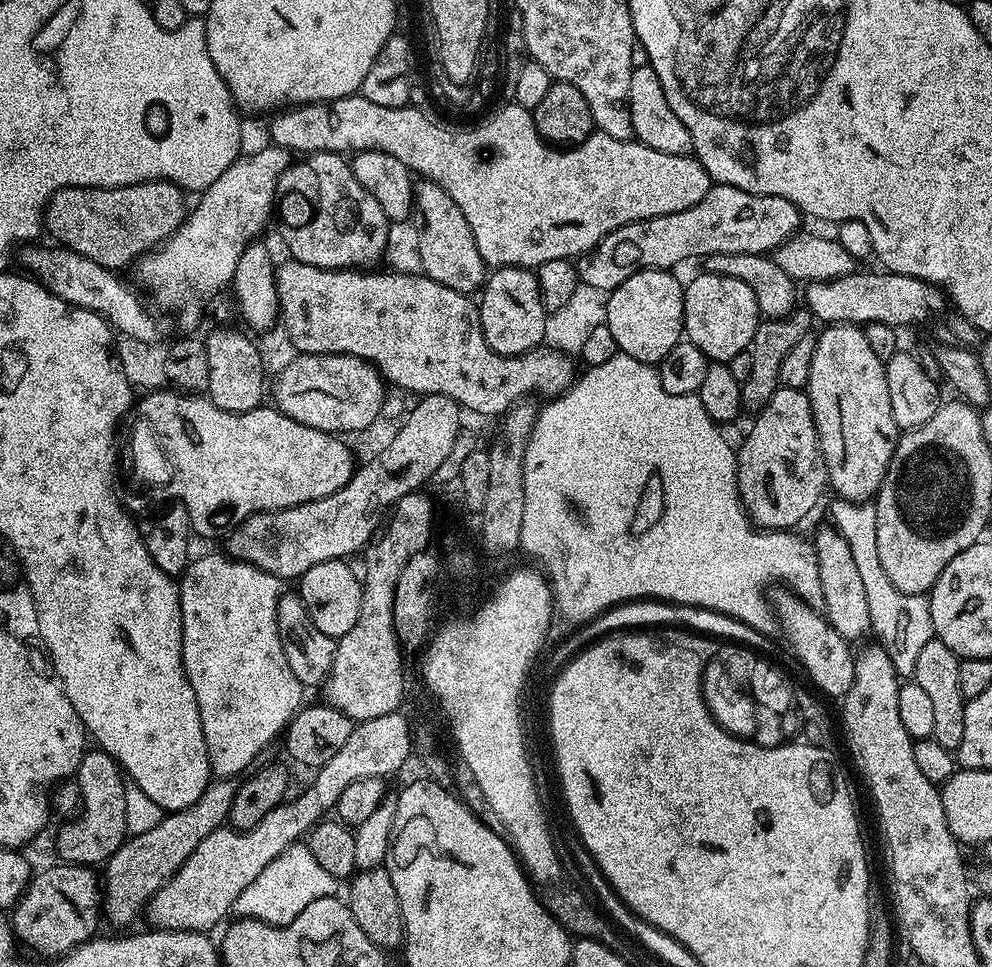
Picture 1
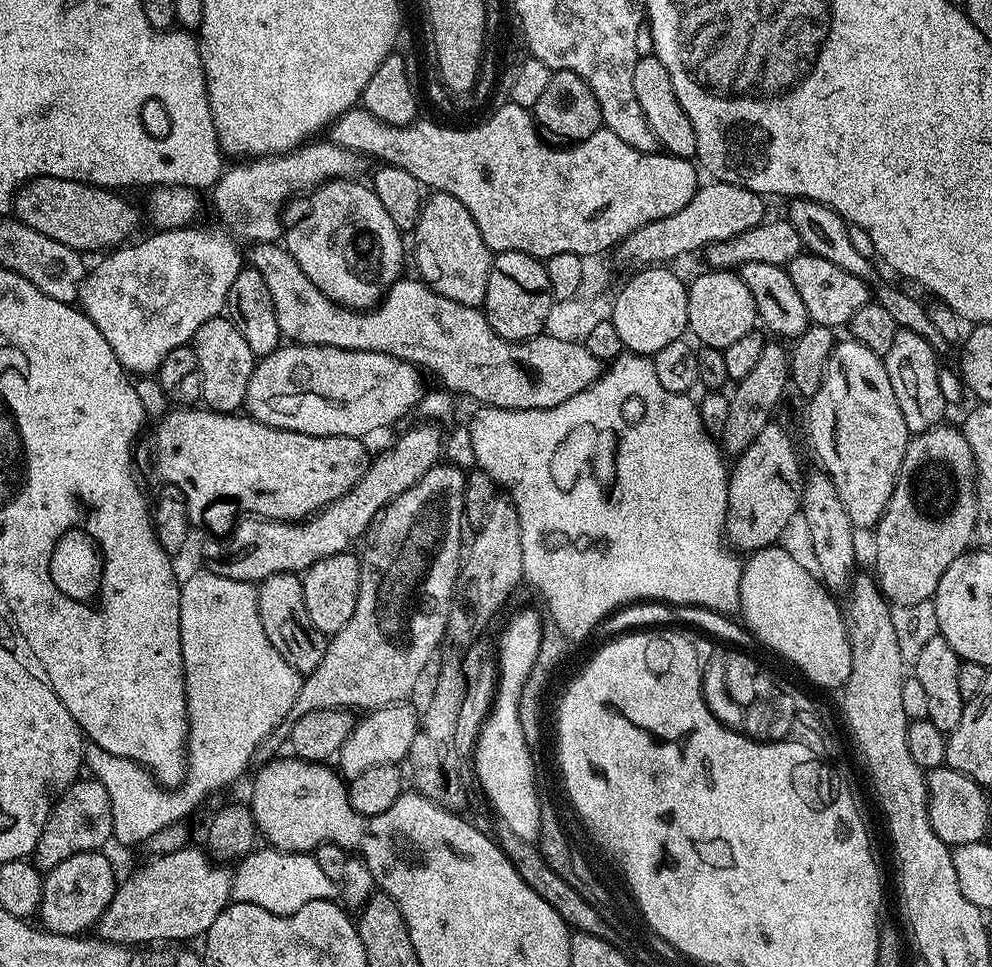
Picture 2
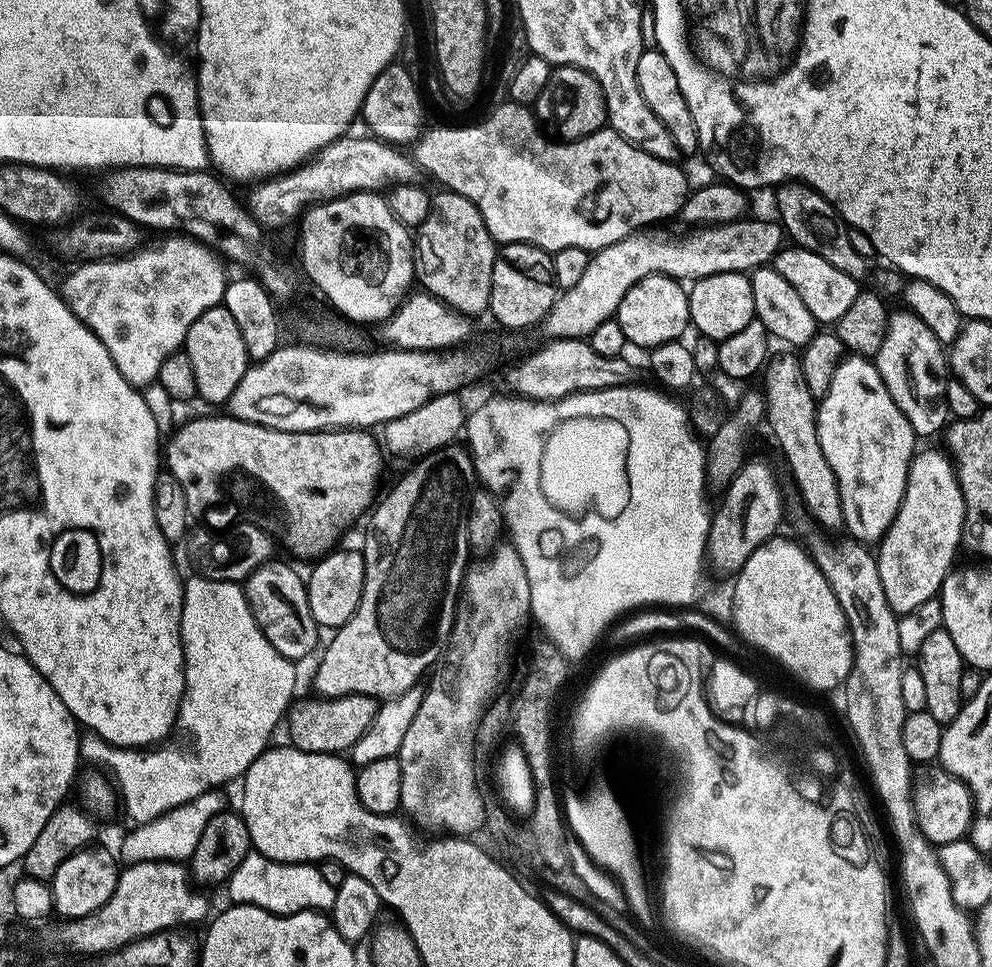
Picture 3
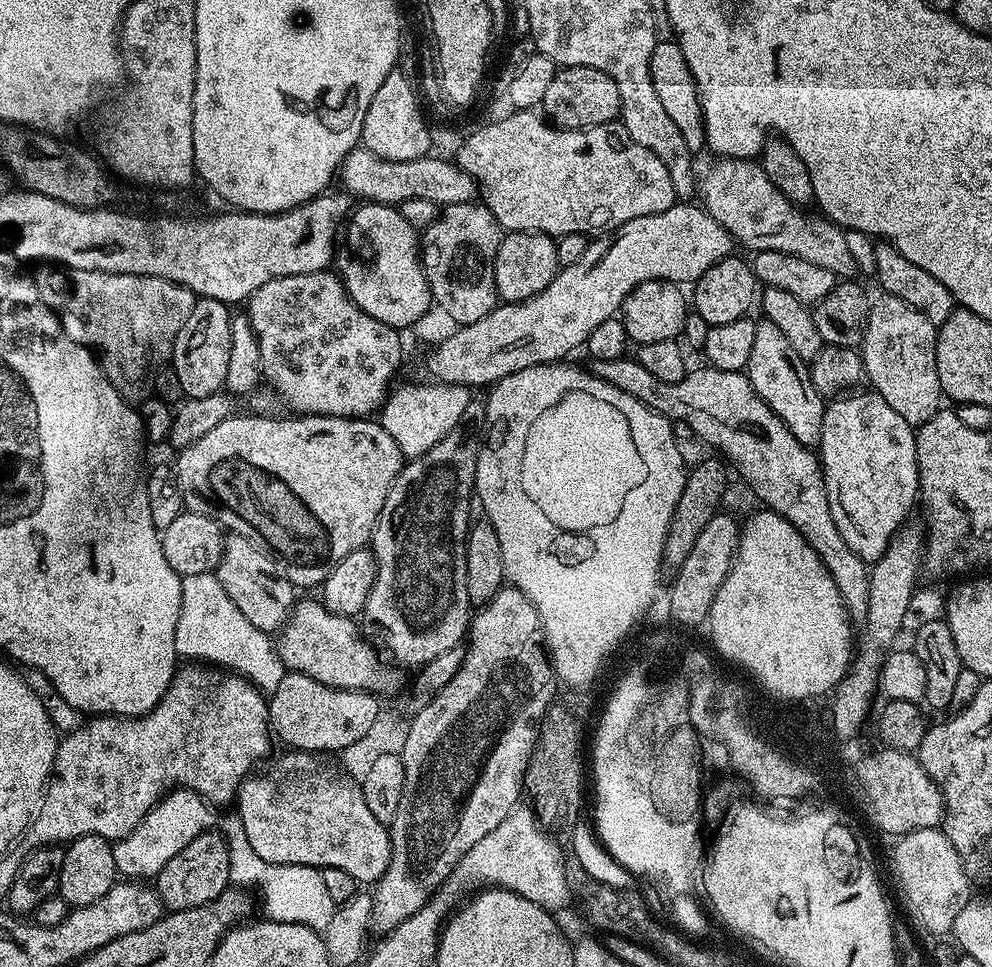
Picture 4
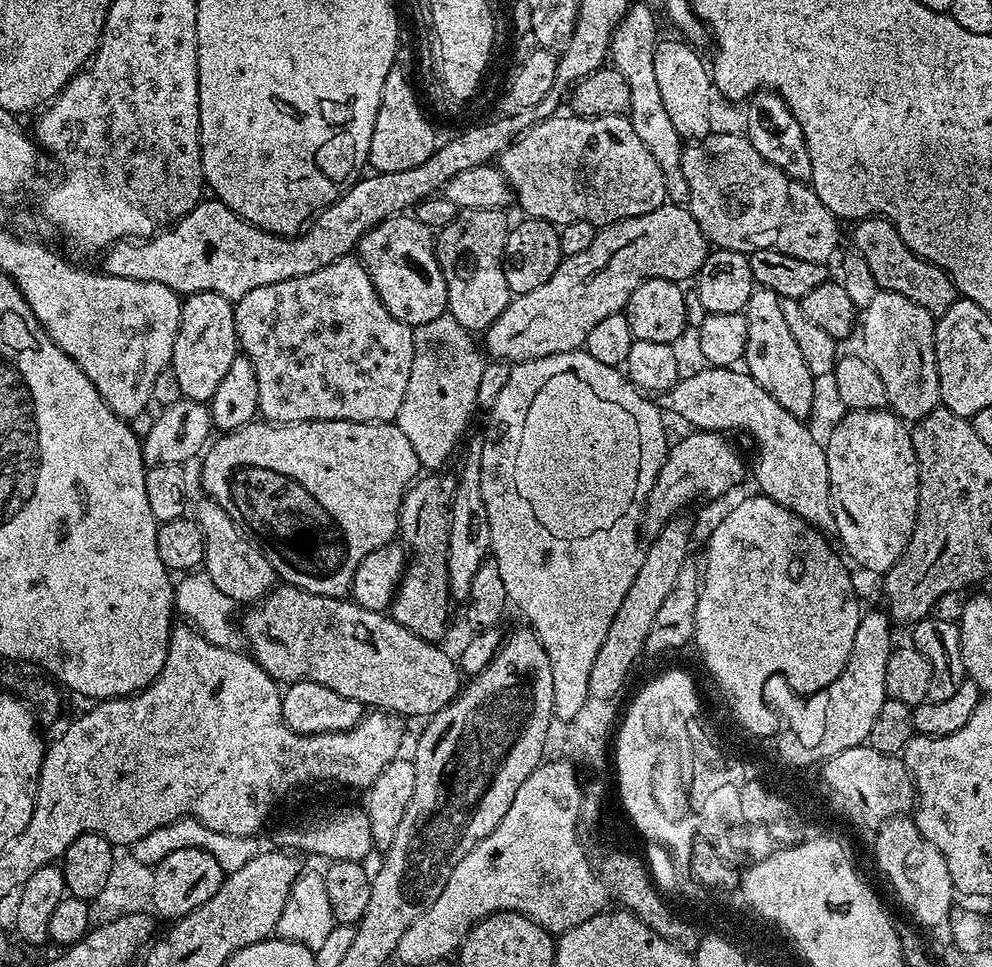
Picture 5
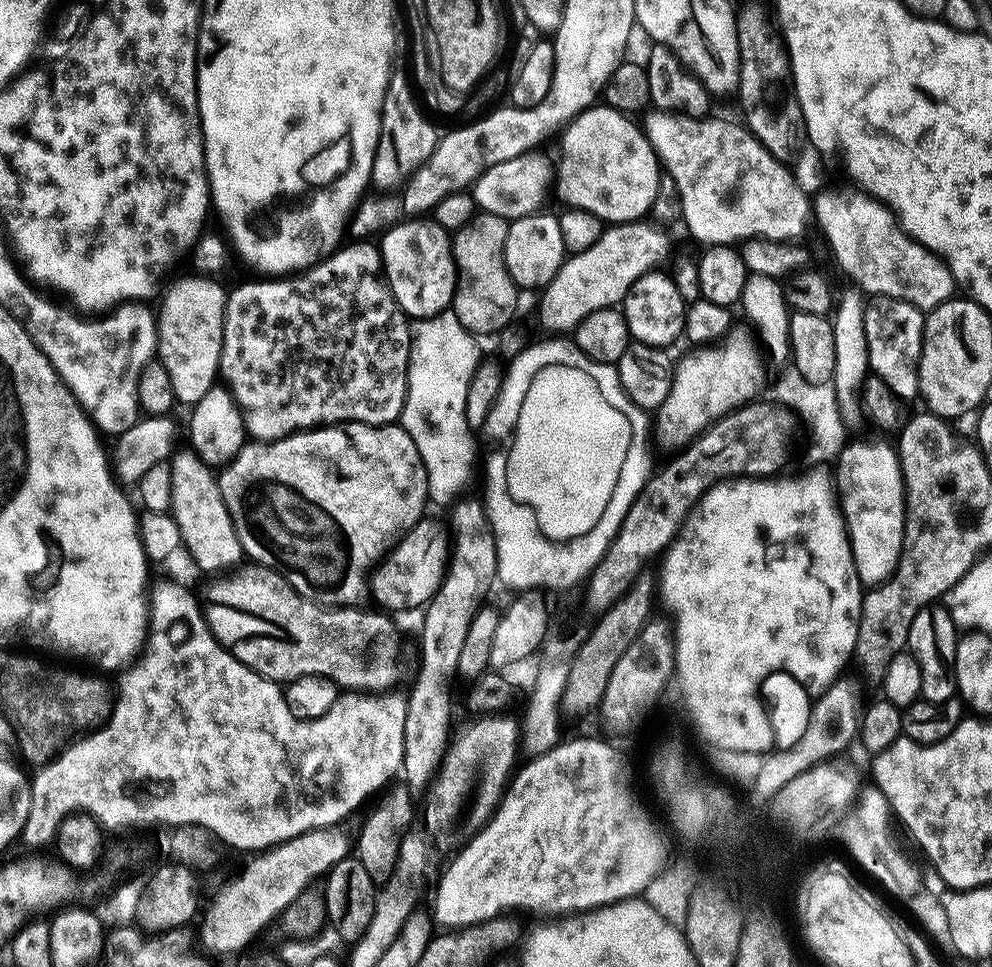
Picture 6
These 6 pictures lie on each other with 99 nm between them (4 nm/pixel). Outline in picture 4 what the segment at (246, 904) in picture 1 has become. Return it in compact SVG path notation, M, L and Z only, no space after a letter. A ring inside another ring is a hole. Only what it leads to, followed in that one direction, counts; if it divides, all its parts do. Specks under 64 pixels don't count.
M233 823L232 832L227 833L230 850L229 885L241 890L252 890L255 886L264 899L267 919L283 924L305 924L308 928L325 929L330 918L334 917L338 904L331 900L326 885L322 882L319 867L311 864L293 864L291 862L273 862L258 858L254 846L246 838L246 830L240 823Z

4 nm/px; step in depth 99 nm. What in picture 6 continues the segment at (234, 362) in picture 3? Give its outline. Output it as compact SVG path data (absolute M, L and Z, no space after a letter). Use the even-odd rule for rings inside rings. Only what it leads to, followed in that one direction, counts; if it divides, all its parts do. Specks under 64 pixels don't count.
M195 275L184 276L163 289L164 301L160 304L160 312L158 308L156 322L159 362L166 366L166 374L170 374L170 386L174 386L177 401L185 406L199 402L206 390L217 383L224 341L226 288L215 284L212 281L215 279Z

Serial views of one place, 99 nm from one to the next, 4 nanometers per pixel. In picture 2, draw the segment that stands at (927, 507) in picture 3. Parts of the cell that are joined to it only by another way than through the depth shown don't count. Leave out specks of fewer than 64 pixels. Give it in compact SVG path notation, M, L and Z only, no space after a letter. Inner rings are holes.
M929 427L927 430L924 430L928 432L922 433L921 436L913 435L909 439L906 458L902 458L902 466L894 486L894 494L882 514L879 524L874 529L874 535L876 535L876 572L874 571L874 576L878 581L880 591L885 593L887 599L896 606L907 606L932 600L938 590L938 582L942 582L942 574L946 574L950 562L954 562L954 558L958 558L963 552L969 551L971 544L968 543L974 540L976 536L976 455L970 450L970 442L966 442L964 433L959 427L944 427Z

